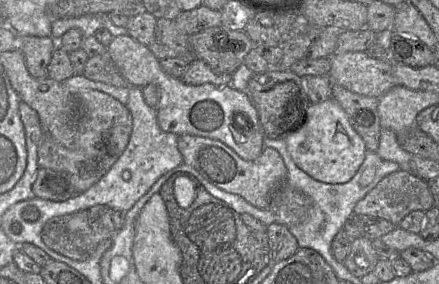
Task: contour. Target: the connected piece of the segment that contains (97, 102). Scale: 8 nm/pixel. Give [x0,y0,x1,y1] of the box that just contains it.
[38,90,133,194]

